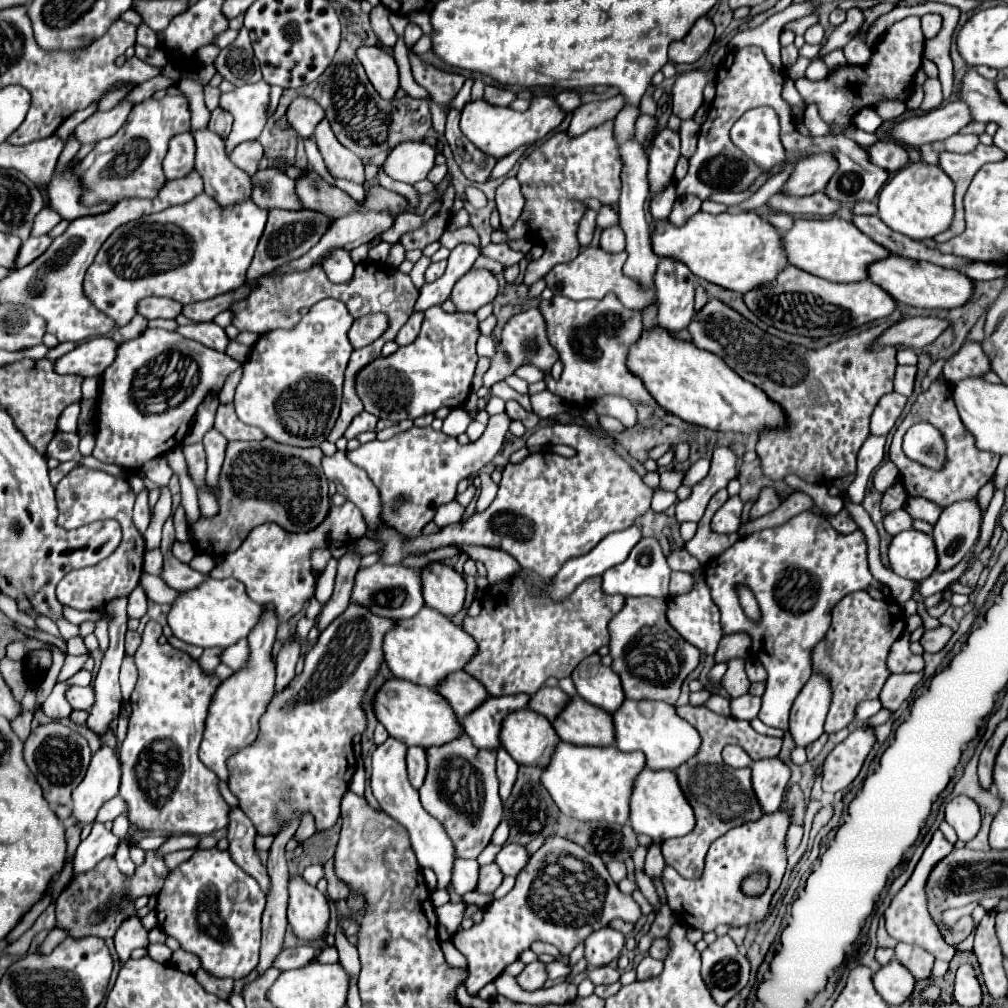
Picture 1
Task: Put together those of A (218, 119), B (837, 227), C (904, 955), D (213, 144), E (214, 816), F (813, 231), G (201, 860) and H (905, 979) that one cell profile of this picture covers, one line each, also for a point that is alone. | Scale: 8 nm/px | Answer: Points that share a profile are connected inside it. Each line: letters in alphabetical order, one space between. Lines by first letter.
A
B F
C
D
E
G
H

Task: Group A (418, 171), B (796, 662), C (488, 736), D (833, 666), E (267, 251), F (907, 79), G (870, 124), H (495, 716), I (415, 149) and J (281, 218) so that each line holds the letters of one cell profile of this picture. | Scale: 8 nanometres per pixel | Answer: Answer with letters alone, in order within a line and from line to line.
A I
B
C H
D
E J
F
G

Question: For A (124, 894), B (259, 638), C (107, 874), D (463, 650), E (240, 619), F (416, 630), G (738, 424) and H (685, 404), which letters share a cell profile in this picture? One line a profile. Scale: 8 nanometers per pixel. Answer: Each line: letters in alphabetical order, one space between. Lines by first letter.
A C
B
D F
E
G H

